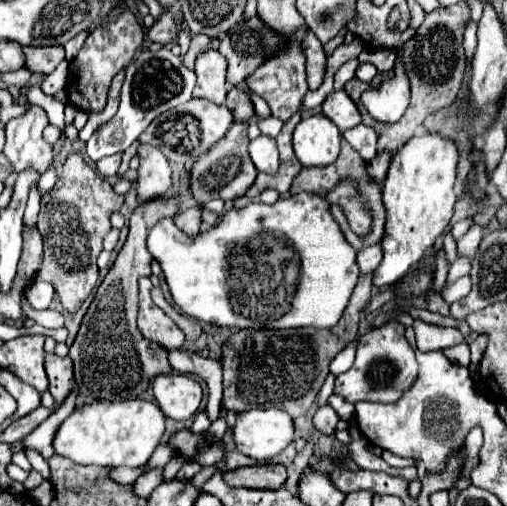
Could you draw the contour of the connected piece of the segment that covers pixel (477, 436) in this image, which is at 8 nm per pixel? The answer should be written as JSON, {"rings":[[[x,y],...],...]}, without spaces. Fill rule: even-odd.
{"rings":[[[479,426],[474,427],[466,437],[465,449],[467,451],[467,461],[461,472],[461,477],[469,477],[478,457],[479,450],[483,444],[482,429]]]}

